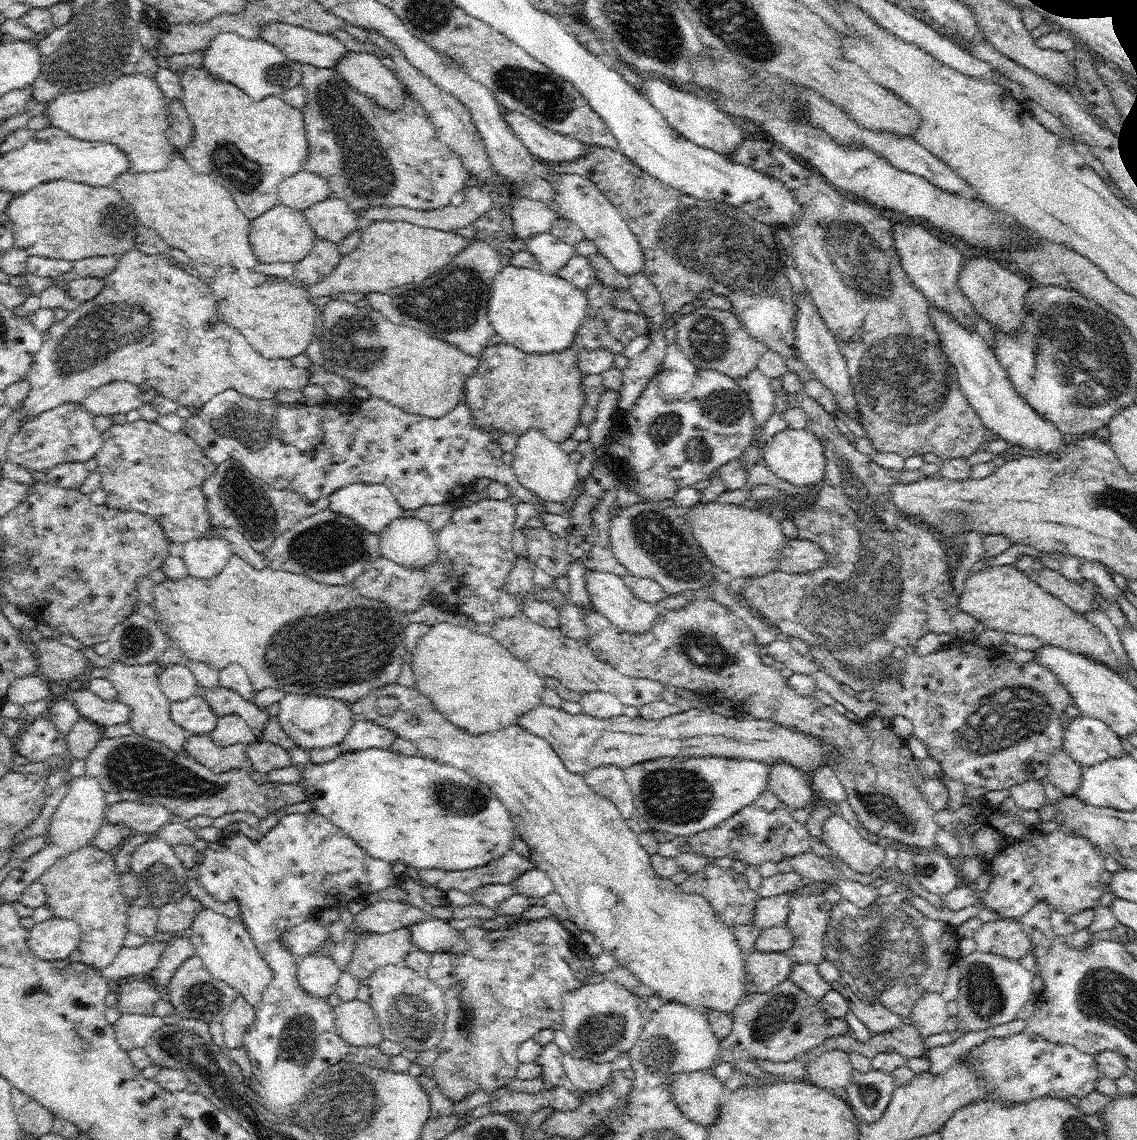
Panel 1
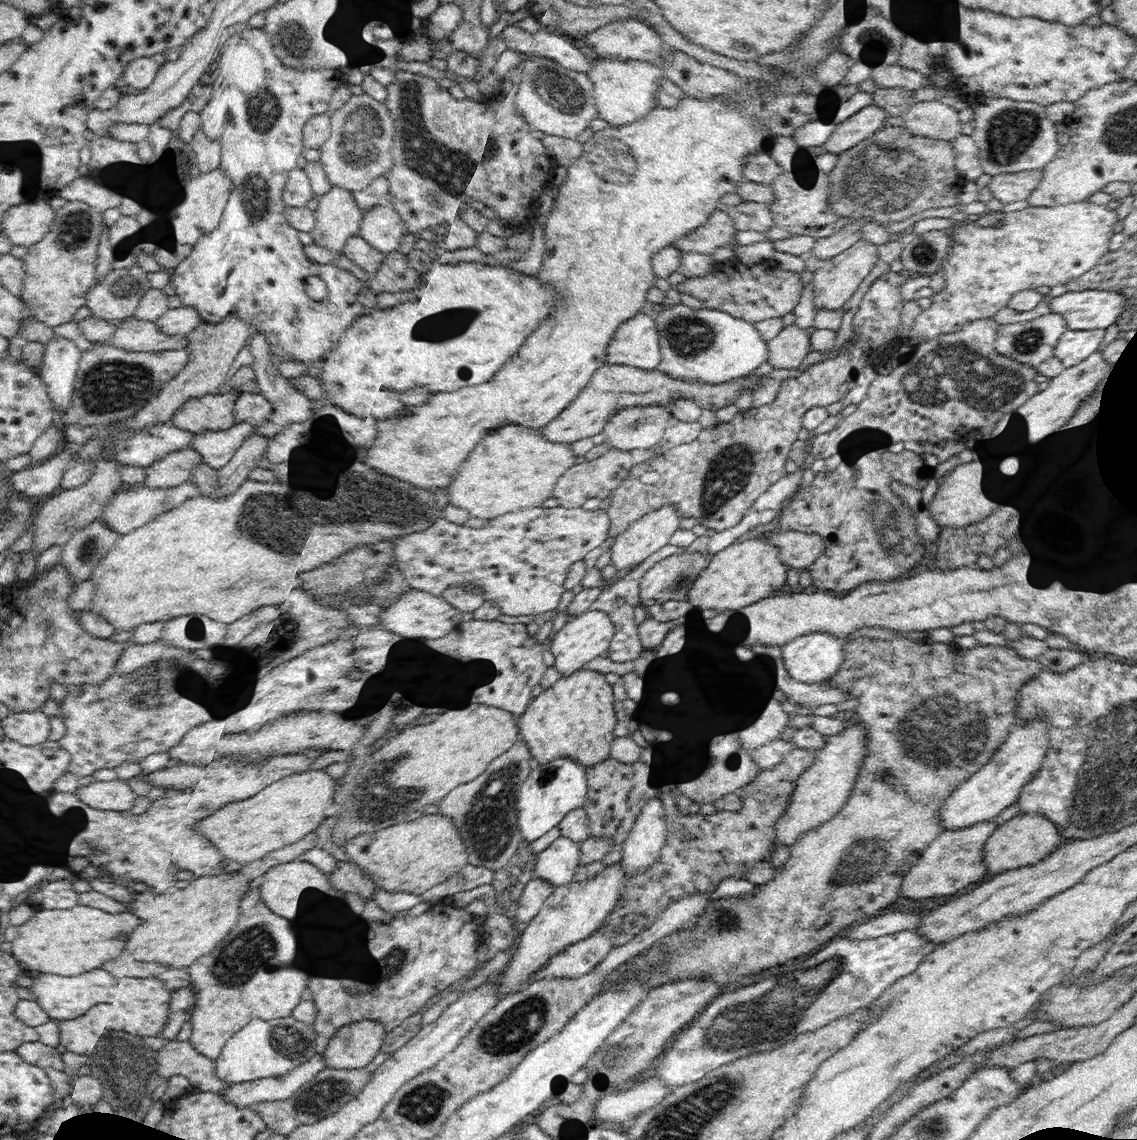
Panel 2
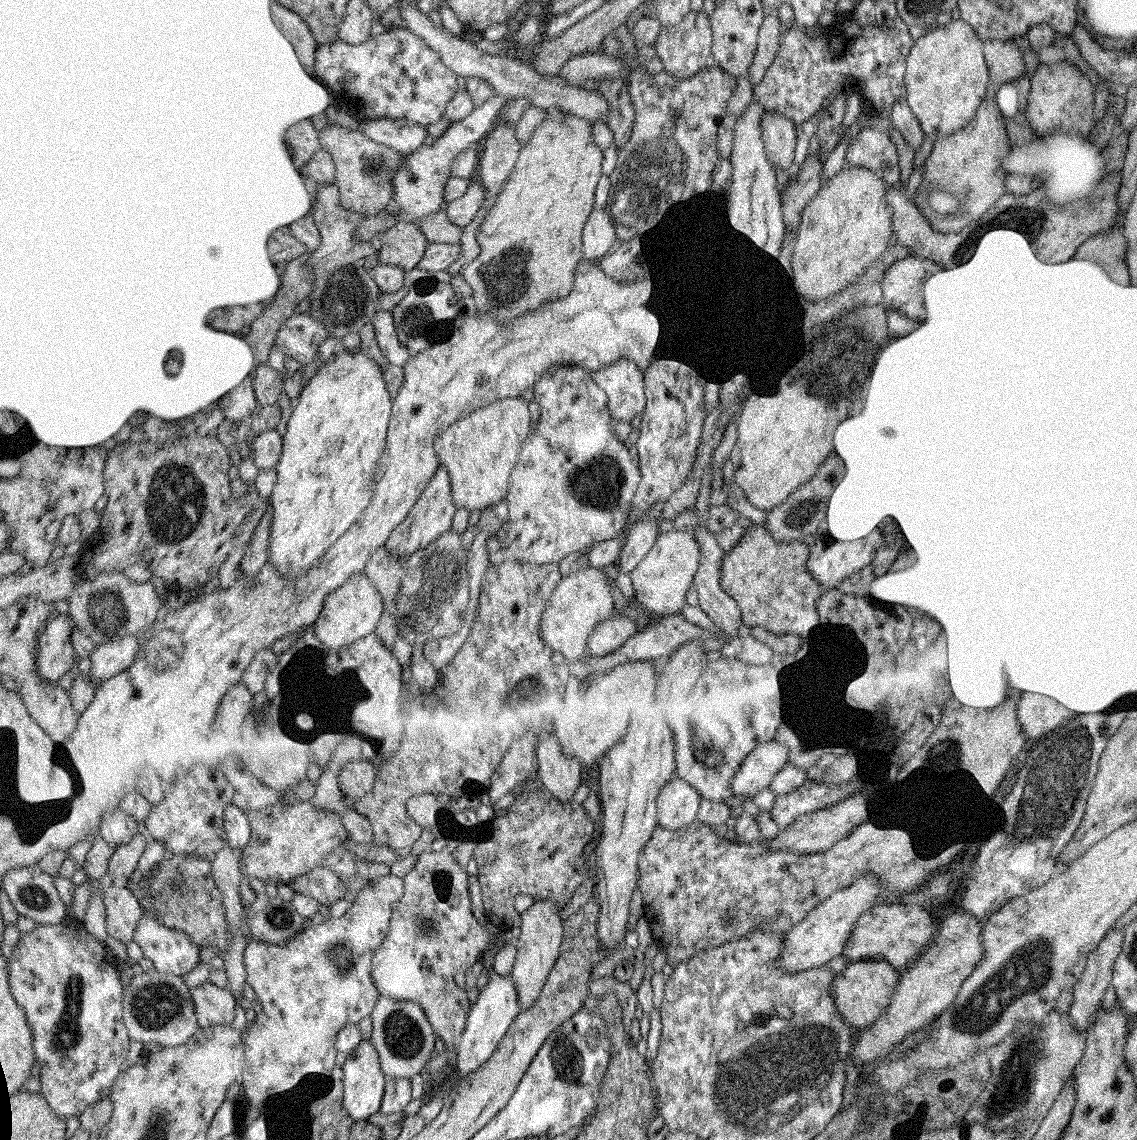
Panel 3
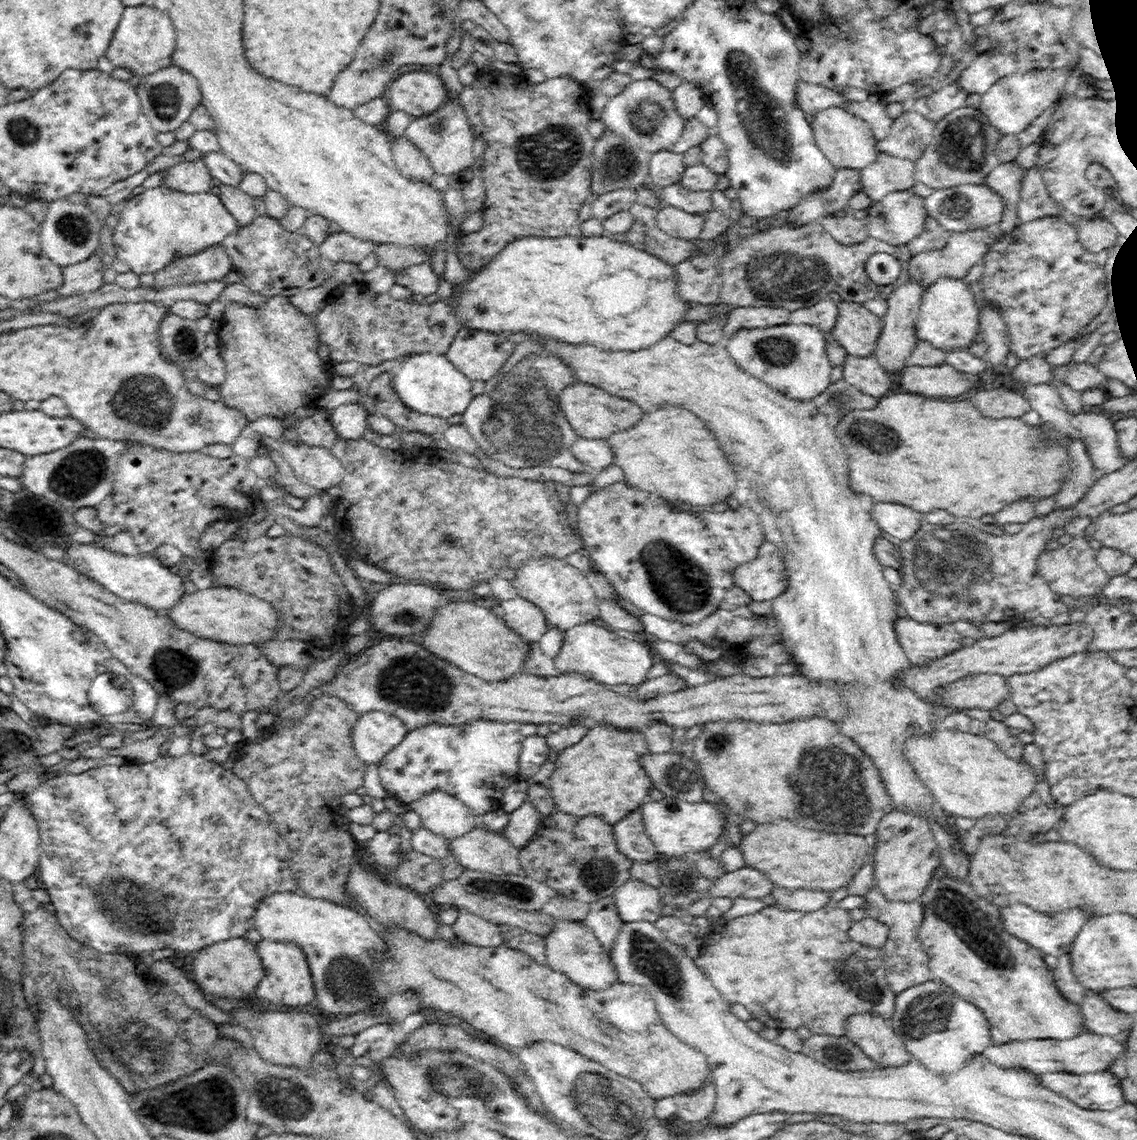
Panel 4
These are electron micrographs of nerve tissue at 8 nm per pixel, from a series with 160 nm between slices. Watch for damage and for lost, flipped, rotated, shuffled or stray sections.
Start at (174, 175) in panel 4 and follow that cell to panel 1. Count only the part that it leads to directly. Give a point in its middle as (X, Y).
(929, 1016)

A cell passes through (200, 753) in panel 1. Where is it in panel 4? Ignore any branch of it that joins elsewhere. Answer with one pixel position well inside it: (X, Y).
(858, 329)

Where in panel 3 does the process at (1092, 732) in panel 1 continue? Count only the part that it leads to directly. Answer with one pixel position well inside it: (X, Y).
(397, 1095)

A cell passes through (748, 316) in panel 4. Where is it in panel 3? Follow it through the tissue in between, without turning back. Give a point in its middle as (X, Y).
(397, 355)

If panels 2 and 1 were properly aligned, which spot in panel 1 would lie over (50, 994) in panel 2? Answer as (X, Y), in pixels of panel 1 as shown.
(41, 158)

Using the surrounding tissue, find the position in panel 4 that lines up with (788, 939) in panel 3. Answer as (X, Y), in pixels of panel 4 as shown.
(258, 874)

